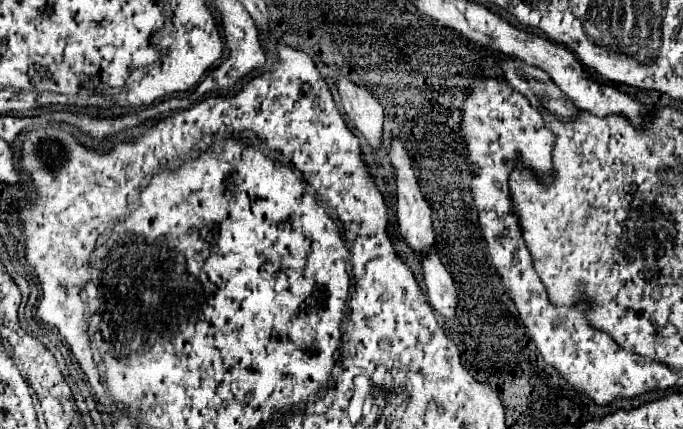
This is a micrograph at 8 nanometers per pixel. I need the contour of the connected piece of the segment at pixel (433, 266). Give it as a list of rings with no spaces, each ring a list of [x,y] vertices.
[[[436,248],[426,252],[426,256],[422,256],[422,274],[424,274],[428,302],[442,316],[452,318],[454,308],[456,308],[456,286],[452,282],[450,272],[440,262],[440,256],[438,256]]]

